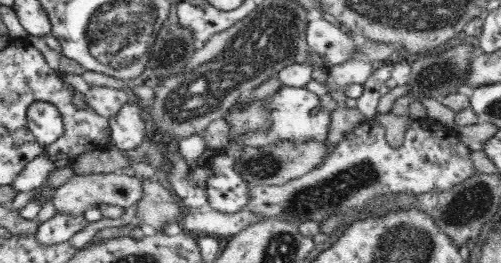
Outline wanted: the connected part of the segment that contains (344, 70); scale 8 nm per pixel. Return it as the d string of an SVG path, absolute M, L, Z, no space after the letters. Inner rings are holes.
M358 56L350 59L347 62L341 62L328 70L325 84L319 83L315 79L312 80L306 87L314 93L331 94L329 90L335 92L343 92L349 84L361 84L371 76L376 64L371 64L360 60Z

